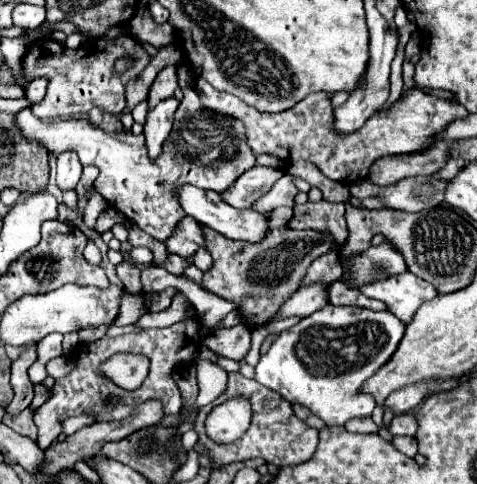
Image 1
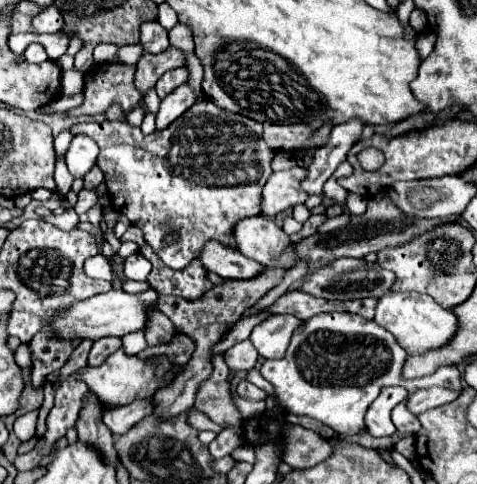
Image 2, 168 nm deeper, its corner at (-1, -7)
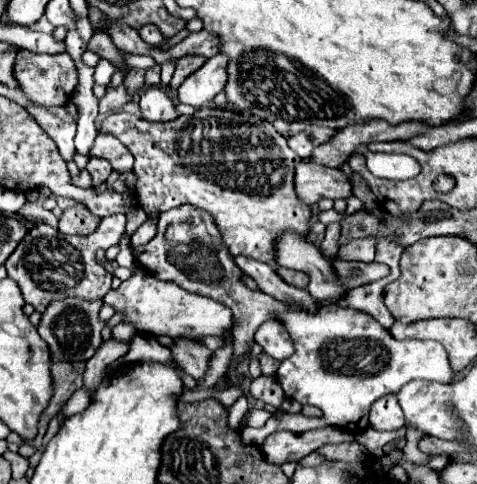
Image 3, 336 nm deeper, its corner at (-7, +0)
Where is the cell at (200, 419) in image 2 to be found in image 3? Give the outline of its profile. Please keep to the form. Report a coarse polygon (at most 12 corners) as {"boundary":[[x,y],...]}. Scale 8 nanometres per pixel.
{"boundary":[[249,410],[247,426],[262,427],[271,414]]}

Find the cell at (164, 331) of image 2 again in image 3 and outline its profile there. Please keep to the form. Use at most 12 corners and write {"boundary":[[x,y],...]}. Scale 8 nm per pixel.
{"boundary":[[174,338],[174,360],[196,380],[212,350],[192,338]]}

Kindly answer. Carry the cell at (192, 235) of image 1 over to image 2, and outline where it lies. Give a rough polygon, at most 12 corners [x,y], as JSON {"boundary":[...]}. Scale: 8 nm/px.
{"boundary":[[210,241],[200,261],[222,279],[252,279],[264,269],[240,251]]}

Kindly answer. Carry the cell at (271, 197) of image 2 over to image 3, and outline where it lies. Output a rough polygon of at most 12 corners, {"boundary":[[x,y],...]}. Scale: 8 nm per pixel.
{"boundary":[[296,164],[296,196],[304,204],[348,198],[340,168]]}

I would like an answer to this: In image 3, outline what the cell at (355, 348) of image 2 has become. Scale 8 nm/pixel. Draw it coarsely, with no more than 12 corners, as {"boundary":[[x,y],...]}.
{"boundary":[[354,308],[274,316],[296,352],[276,378],[322,410],[298,432],[368,428],[376,398],[450,382],[444,348]]}

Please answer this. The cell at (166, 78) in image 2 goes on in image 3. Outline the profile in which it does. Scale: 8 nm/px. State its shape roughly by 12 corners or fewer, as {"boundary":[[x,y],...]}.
{"boundary":[[184,56],[176,62],[170,88],[176,90],[206,58]]}

